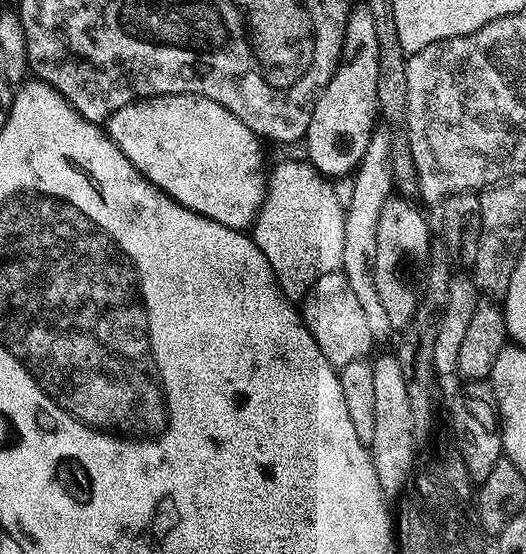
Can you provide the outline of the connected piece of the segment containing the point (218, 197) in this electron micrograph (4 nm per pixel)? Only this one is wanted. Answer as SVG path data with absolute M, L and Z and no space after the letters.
M189 92L147 96L144 100L135 100L122 106L122 110L109 116L106 131L141 176L145 176L167 196L174 197L178 203L231 228L247 229L256 219L266 191L266 167L264 168L264 152L260 149L261 137L256 136L254 130L250 130L250 126L242 122L242 118L230 114L226 106L214 102L214 98Z

